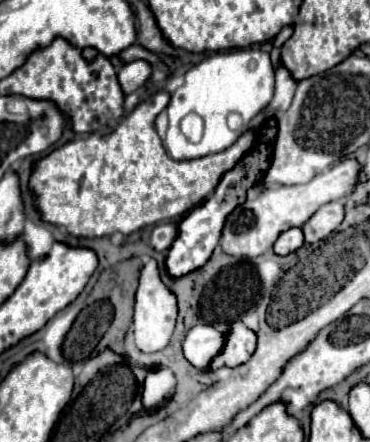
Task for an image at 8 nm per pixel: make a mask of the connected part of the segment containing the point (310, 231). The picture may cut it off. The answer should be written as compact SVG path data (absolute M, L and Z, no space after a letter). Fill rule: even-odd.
M331 201L319 207L319 211L315 211L315 215L301 227L305 243L315 243L329 237L335 231L335 227L343 221L343 217L345 217L343 201Z

